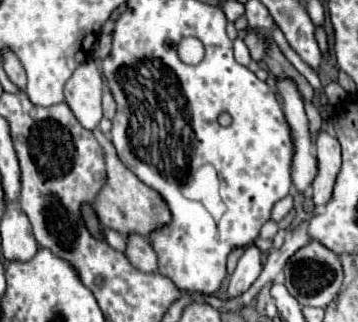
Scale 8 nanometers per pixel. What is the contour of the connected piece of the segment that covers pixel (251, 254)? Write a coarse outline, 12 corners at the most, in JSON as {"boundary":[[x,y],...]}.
{"boundary":[[251,246],[229,278],[227,298],[241,296],[259,278],[261,252]]}

